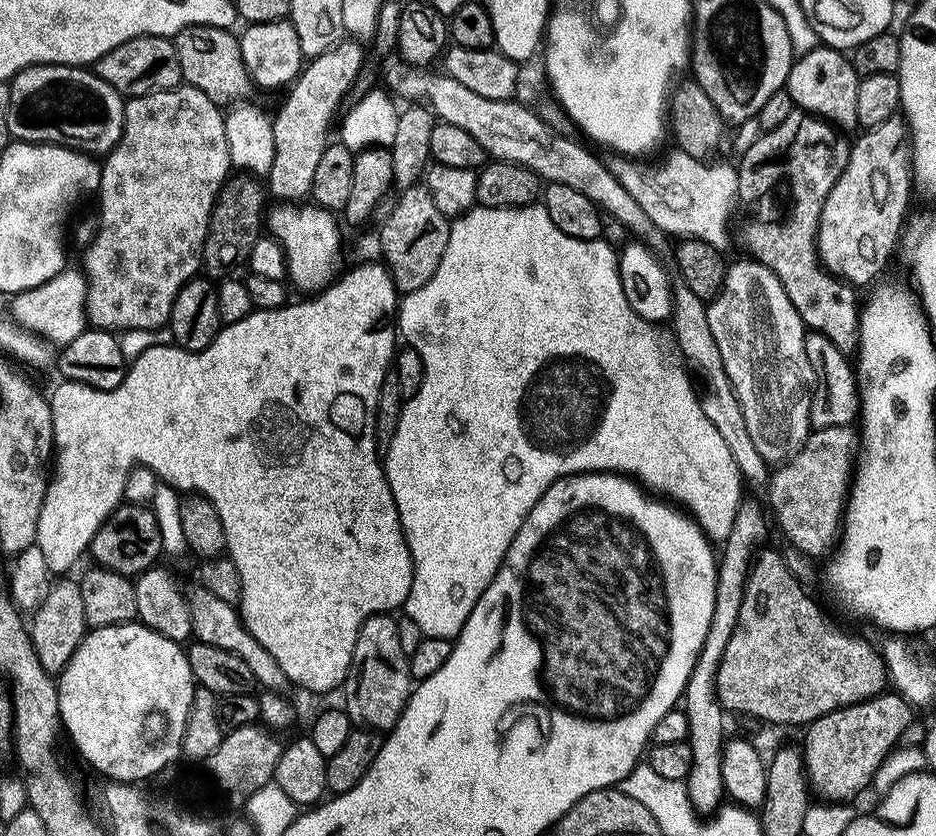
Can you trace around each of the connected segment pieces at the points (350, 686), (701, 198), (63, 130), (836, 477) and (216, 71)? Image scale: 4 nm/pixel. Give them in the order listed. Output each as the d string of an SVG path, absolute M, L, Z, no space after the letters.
M391 615L375 616L362 626L348 681L344 683L342 707L357 729L387 734L398 726L414 691L412 661L402 650L398 623Z
M683 150L665 162L664 168L651 168L648 162L633 162L628 158L617 159L611 170L622 186L634 196L642 209L650 216L654 225L669 238L701 240L710 246L724 250L734 240L732 215L737 215L740 199L740 173L728 164L712 164L695 160Z
M38 64L19 72L10 82L10 134L22 144L53 144L73 148L93 158L107 158L118 146L124 133L126 100L95 71L87 67L69 68L67 64Z
M852 428L813 431L804 449L793 460L773 471L776 473L768 488L767 503L775 527L777 524L784 531L785 538L808 556L827 557L841 539L858 453L862 447L861 437L854 433Z
M194 26L182 30L174 37L180 69L184 75L184 84L189 88L202 90L210 102L221 106L240 106L254 92L246 62L242 62L242 50L239 39L226 28L207 28Z

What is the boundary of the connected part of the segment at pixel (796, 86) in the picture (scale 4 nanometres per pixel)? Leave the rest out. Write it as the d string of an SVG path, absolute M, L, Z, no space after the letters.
M817 46L812 52L803 53L793 63L788 75L786 91L799 111L827 120L841 133L849 134L848 132L857 131L860 128L858 86L861 79L851 59L843 51L827 46Z

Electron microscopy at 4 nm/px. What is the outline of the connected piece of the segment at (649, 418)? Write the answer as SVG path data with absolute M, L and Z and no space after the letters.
M477 206L452 224L450 246L446 246L446 258L442 258L438 274L434 274L434 278L430 278L430 282L426 282L422 290L407 293L399 301L399 339L407 347L422 354L426 378L422 382L422 390L418 390L418 394L405 403L402 422L398 422L398 434L394 434L394 442L386 454L386 471L390 490L394 494L394 502L400 511L404 533L412 551L412 561L416 563L416 577L406 605L406 616L407 619L418 622L418 630L422 630L426 638L455 641L459 637L470 614L474 614L482 594L486 594L486 590L500 573L500 567L514 538L518 538L518 530L522 530L522 522L526 522L526 518L532 513L534 506L538 506L546 490L550 490L550 486L567 476L627 476L643 485L649 493L671 498L681 509L687 510L692 519L703 528L709 540L727 541L730 530L734 530L740 501L746 496L743 486L740 485L741 465L736 464L725 439L718 434L718 430L703 412L701 397L696 388L692 389L692 376L676 356L677 361L672 357L667 342L660 337L661 329L643 320L630 306L626 290L622 286L617 249L614 250L604 243L603 239L579 240L562 234L562 230L554 226L554 221L543 206Z

